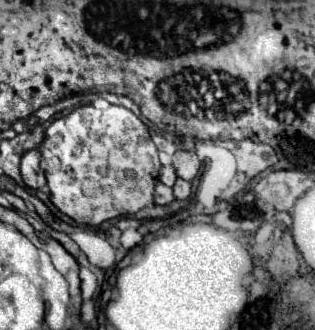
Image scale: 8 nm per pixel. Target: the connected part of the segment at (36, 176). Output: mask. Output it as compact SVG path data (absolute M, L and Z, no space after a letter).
M35 148L23 152L23 156L21 156L21 176L29 188L43 188L45 186L45 174L39 166L39 160L41 160L41 154Z

